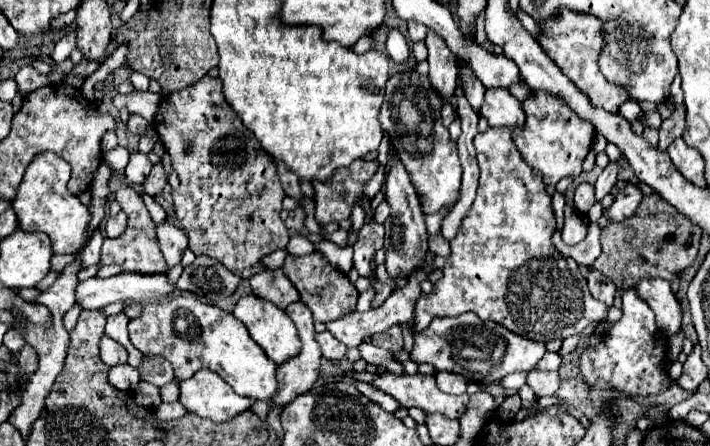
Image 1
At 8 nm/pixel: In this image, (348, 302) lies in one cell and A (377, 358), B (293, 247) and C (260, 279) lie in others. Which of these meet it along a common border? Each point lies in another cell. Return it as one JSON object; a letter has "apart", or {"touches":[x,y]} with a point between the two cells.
{"A":"apart","B":{"touches":[300,255]},"C":{"touches":[291,283]}}

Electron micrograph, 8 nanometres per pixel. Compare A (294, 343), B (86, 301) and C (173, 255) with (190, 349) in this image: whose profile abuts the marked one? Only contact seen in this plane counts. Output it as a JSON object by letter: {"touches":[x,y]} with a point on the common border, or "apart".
{"A":{"touches":[253,339]},"B":{"touches":[158,299]},"C":"apart"}

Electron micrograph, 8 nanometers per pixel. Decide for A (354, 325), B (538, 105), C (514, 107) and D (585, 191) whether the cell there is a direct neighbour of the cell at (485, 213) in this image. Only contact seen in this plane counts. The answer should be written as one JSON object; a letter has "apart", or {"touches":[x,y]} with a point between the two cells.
{"A":{"touches":[413,308]},"B":{"touches":[525,161]},"C":{"touches":[501,127]},"D":"apart"}

